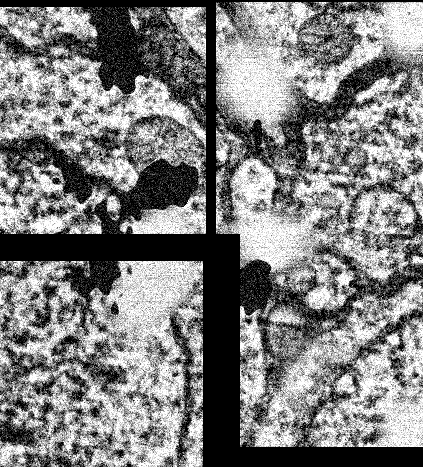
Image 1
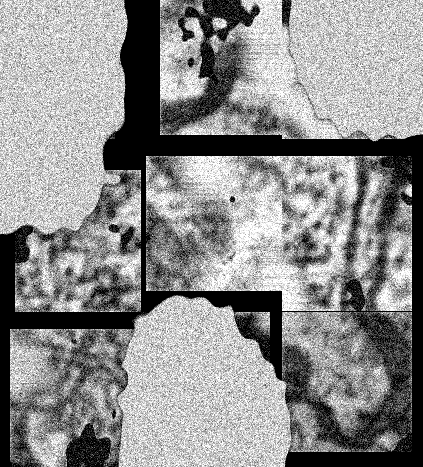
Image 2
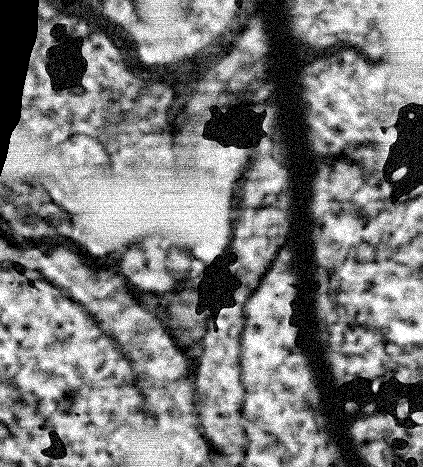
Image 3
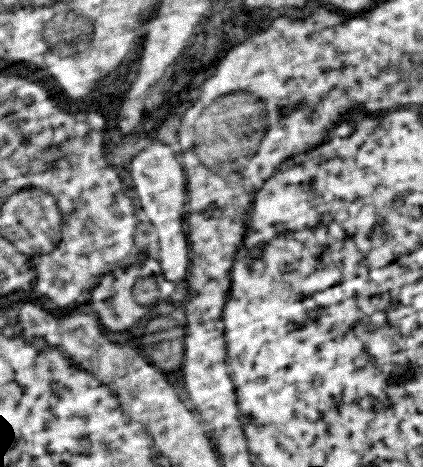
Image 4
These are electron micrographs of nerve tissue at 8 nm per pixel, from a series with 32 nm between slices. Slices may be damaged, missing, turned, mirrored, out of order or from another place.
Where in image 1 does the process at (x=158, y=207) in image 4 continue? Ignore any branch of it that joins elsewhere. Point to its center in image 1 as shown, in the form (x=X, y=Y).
(x=253, y=187)

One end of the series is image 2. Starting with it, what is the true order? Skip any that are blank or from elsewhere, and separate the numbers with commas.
2, 3, 1, 4

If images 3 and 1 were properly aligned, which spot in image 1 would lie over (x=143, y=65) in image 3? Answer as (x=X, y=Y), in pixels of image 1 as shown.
(x=331, y=106)

